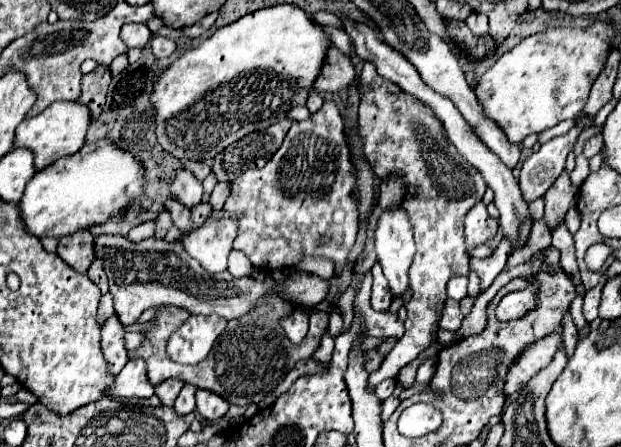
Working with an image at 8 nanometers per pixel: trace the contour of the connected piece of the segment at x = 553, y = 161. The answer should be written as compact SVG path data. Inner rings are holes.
M572 128L568 134L552 138L542 144L536 152L532 152L520 170L520 192L524 194L524 202L534 202L544 196L552 182L560 176L564 168L564 160L578 138L578 130Z

